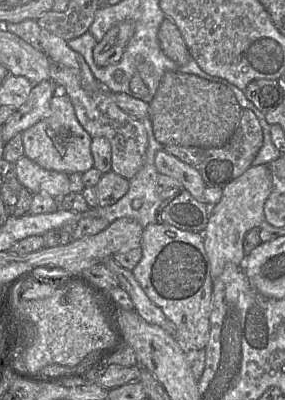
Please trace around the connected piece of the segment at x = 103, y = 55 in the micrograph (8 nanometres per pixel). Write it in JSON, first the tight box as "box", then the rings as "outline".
{"box":[93,20,134,66],"outline":[[[125,20],[110,28],[95,44],[93,58],[97,65],[108,66],[117,63],[134,33],[134,23]]]}

